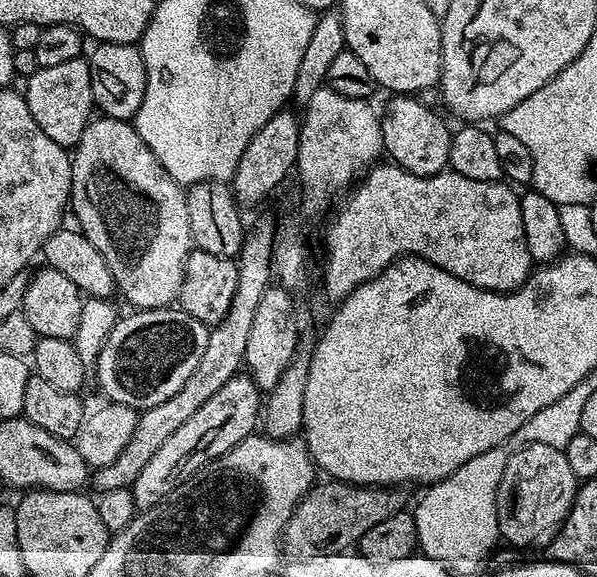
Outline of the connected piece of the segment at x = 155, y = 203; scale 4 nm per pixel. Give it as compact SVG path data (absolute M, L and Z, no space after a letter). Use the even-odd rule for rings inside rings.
M97 116L90 121L89 125L86 126L85 131L83 132L83 136L77 142L77 145L72 147L71 150L71 161L73 163L73 167L71 168L71 180L73 181L73 193L71 195L71 214L74 214L77 217L76 225L79 227L81 233L87 236L87 240L91 240L91 244L95 244L95 248L99 248L99 256L103 256L103 260L107 260L107 268L111 272L111 276L113 277L113 284L118 295L122 294L123 297L126 298L127 301L130 302L130 307L136 308L137 310L164 310L166 308L172 307L174 303L178 301L180 292L181 292L181 284L185 279L185 261L189 258L189 252L191 249L191 241L190 241L190 231L188 226L188 216L187 216L187 200L185 199L186 191L178 184L178 182L166 172L163 168L163 164L159 164L159 160L155 160L155 154L151 152L151 148L147 148L147 144L143 144L143 140L139 136L139 132L133 126L132 121L126 120L125 122L121 116Z

